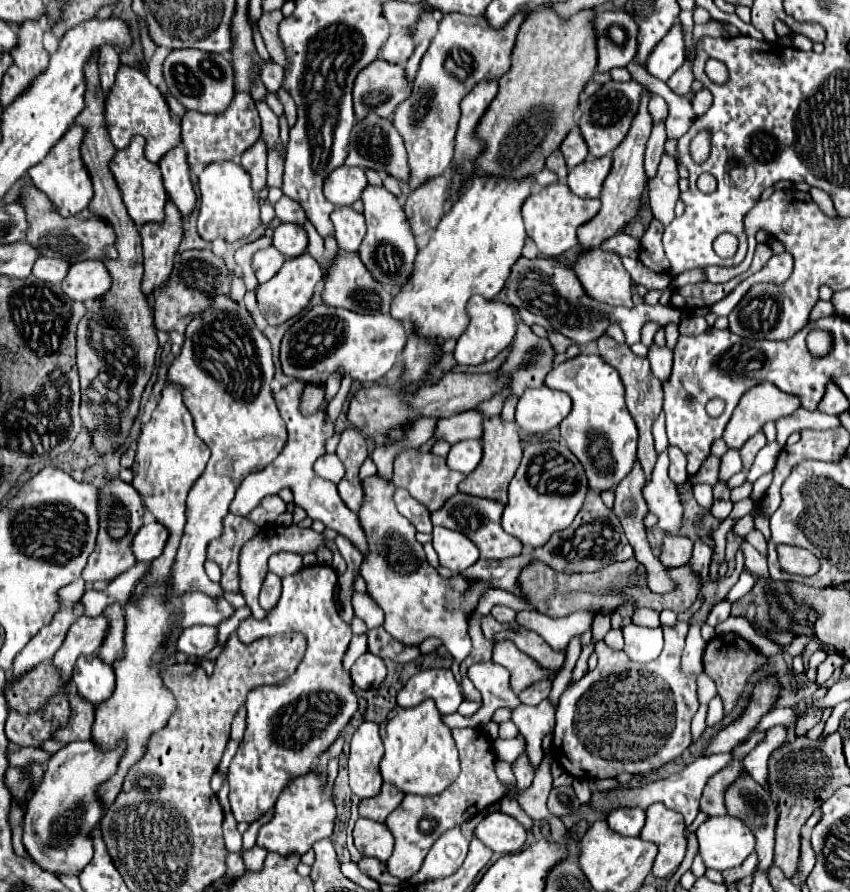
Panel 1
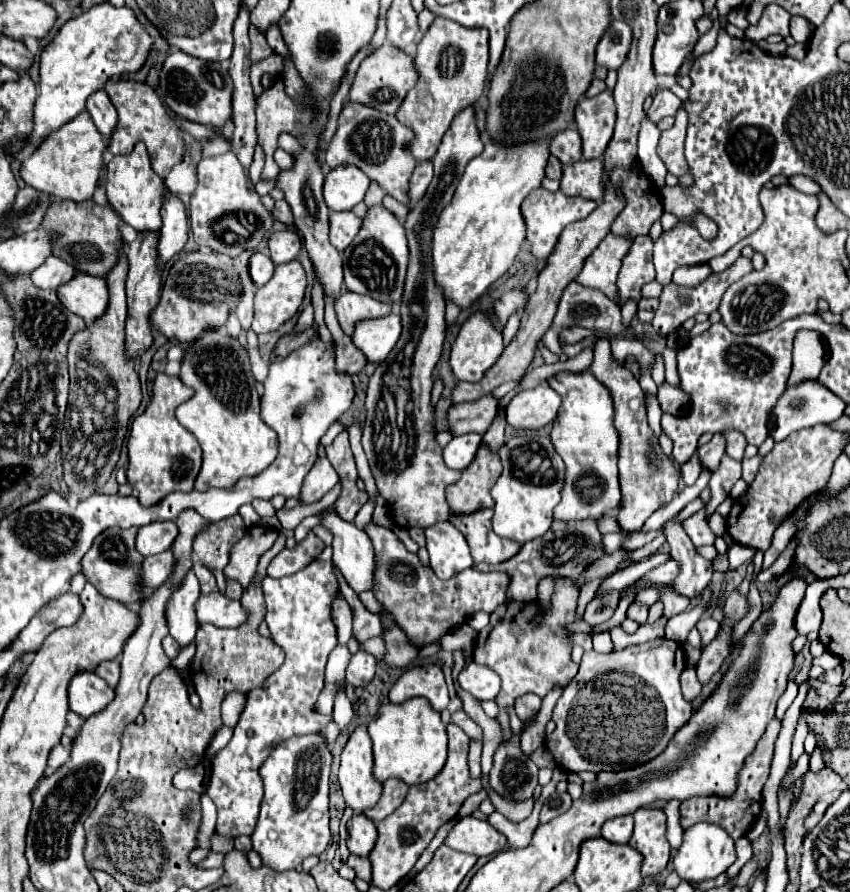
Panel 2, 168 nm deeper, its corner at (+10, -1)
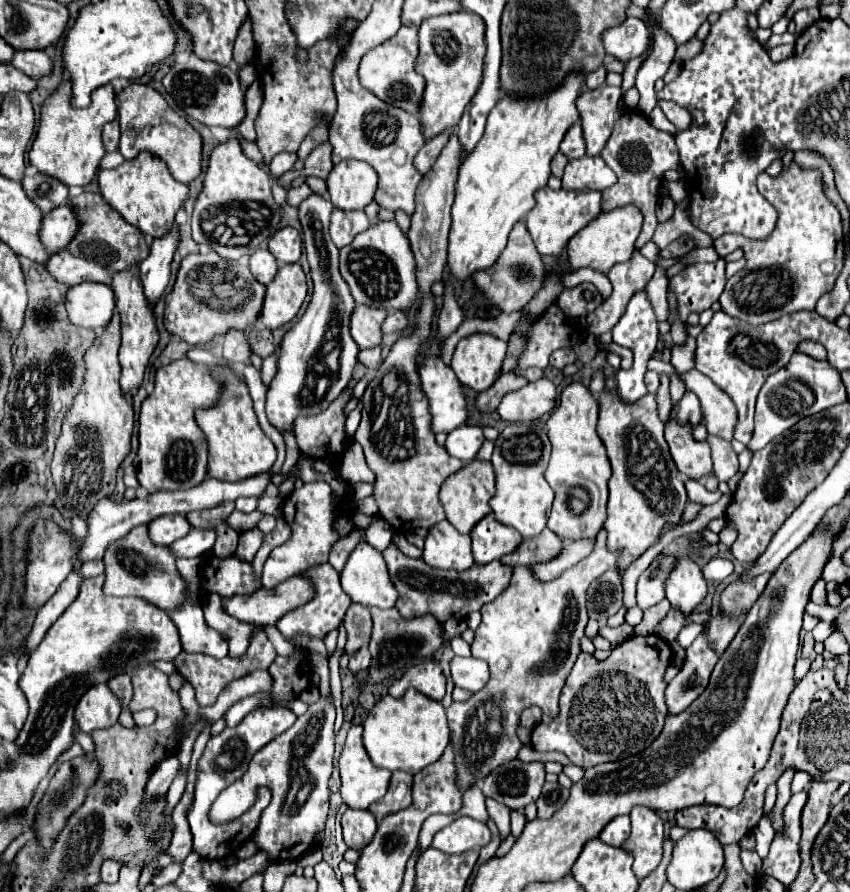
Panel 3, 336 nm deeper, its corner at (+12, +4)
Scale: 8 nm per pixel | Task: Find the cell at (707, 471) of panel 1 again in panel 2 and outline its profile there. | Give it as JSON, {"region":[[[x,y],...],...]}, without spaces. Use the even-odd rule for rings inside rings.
{"region":[[[692,457],[690,461],[686,461],[684,465],[682,465],[682,479],[684,479],[684,483],[686,485],[694,485],[696,483],[696,479],[698,479],[698,475],[700,475],[700,465],[696,465],[696,457]]]}

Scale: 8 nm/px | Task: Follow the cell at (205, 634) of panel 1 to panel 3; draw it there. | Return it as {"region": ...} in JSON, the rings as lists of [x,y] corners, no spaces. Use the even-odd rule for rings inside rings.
{"region":[[[190,558],[190,560],[176,560],[176,568],[186,584],[186,596],[182,600],[182,604],[174,610],[170,610],[170,618],[178,628],[180,634],[180,642],[184,652],[206,652],[206,654],[216,654],[216,650],[220,650],[220,658],[228,656],[228,642],[222,640],[222,634],[218,634],[216,630],[212,630],[206,620],[204,620],[204,610],[202,610],[202,594],[200,594],[200,578],[202,578],[202,562],[200,558]]]}

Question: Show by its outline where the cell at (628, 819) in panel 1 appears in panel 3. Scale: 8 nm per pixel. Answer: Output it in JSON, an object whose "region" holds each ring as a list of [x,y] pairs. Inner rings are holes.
{"region":[[[618,816],[600,832],[600,840],[610,846],[622,846],[630,836],[630,816]]]}

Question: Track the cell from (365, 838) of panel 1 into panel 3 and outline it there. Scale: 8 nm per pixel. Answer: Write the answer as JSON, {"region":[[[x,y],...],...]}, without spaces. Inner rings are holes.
{"region":[[[348,808],[342,814],[342,832],[344,832],[344,842],[348,848],[362,850],[376,832],[376,820],[368,810]]]}

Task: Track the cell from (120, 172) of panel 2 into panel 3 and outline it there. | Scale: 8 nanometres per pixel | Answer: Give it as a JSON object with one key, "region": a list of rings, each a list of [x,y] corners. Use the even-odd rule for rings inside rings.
{"region":[[[140,152],[134,160],[126,160],[118,168],[100,170],[98,184],[102,198],[114,210],[118,210],[128,224],[136,226],[144,234],[150,234],[152,238],[158,238],[166,232],[166,226],[174,222],[180,204],[188,196],[188,186],[174,180],[166,164],[162,164],[162,160],[150,152]]]}

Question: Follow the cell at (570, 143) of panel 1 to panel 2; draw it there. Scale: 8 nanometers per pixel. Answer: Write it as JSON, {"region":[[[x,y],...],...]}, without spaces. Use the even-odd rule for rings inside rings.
{"region":[[[564,129],[556,133],[556,137],[550,143],[552,155],[556,155],[562,165],[572,165],[582,159],[582,139],[580,133],[574,129]]]}

